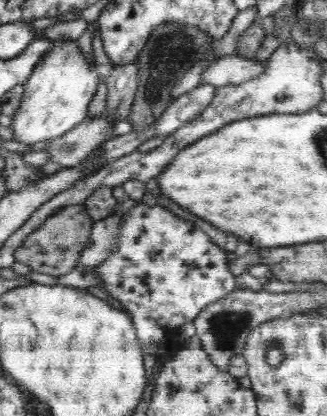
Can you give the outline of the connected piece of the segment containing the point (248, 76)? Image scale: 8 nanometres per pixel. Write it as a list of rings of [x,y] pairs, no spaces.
[[[238,54],[218,58],[202,72],[202,82],[216,87],[238,85],[258,77],[266,68],[266,61],[260,62],[253,57]]]

